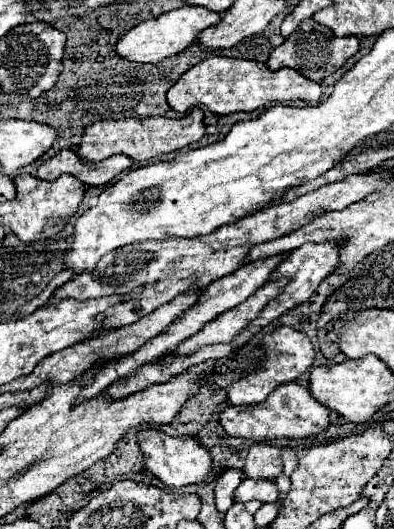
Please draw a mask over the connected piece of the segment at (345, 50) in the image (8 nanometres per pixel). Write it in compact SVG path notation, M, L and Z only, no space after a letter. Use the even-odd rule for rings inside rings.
M306 19L280 47L276 47L270 53L268 67L270 69L290 67L290 69L296 69L300 75L320 83L324 77L332 75L338 67L342 67L352 55L356 55L358 49L360 49L358 37L354 37L354 35L352 37L336 37L332 29L316 23L314 19Z

